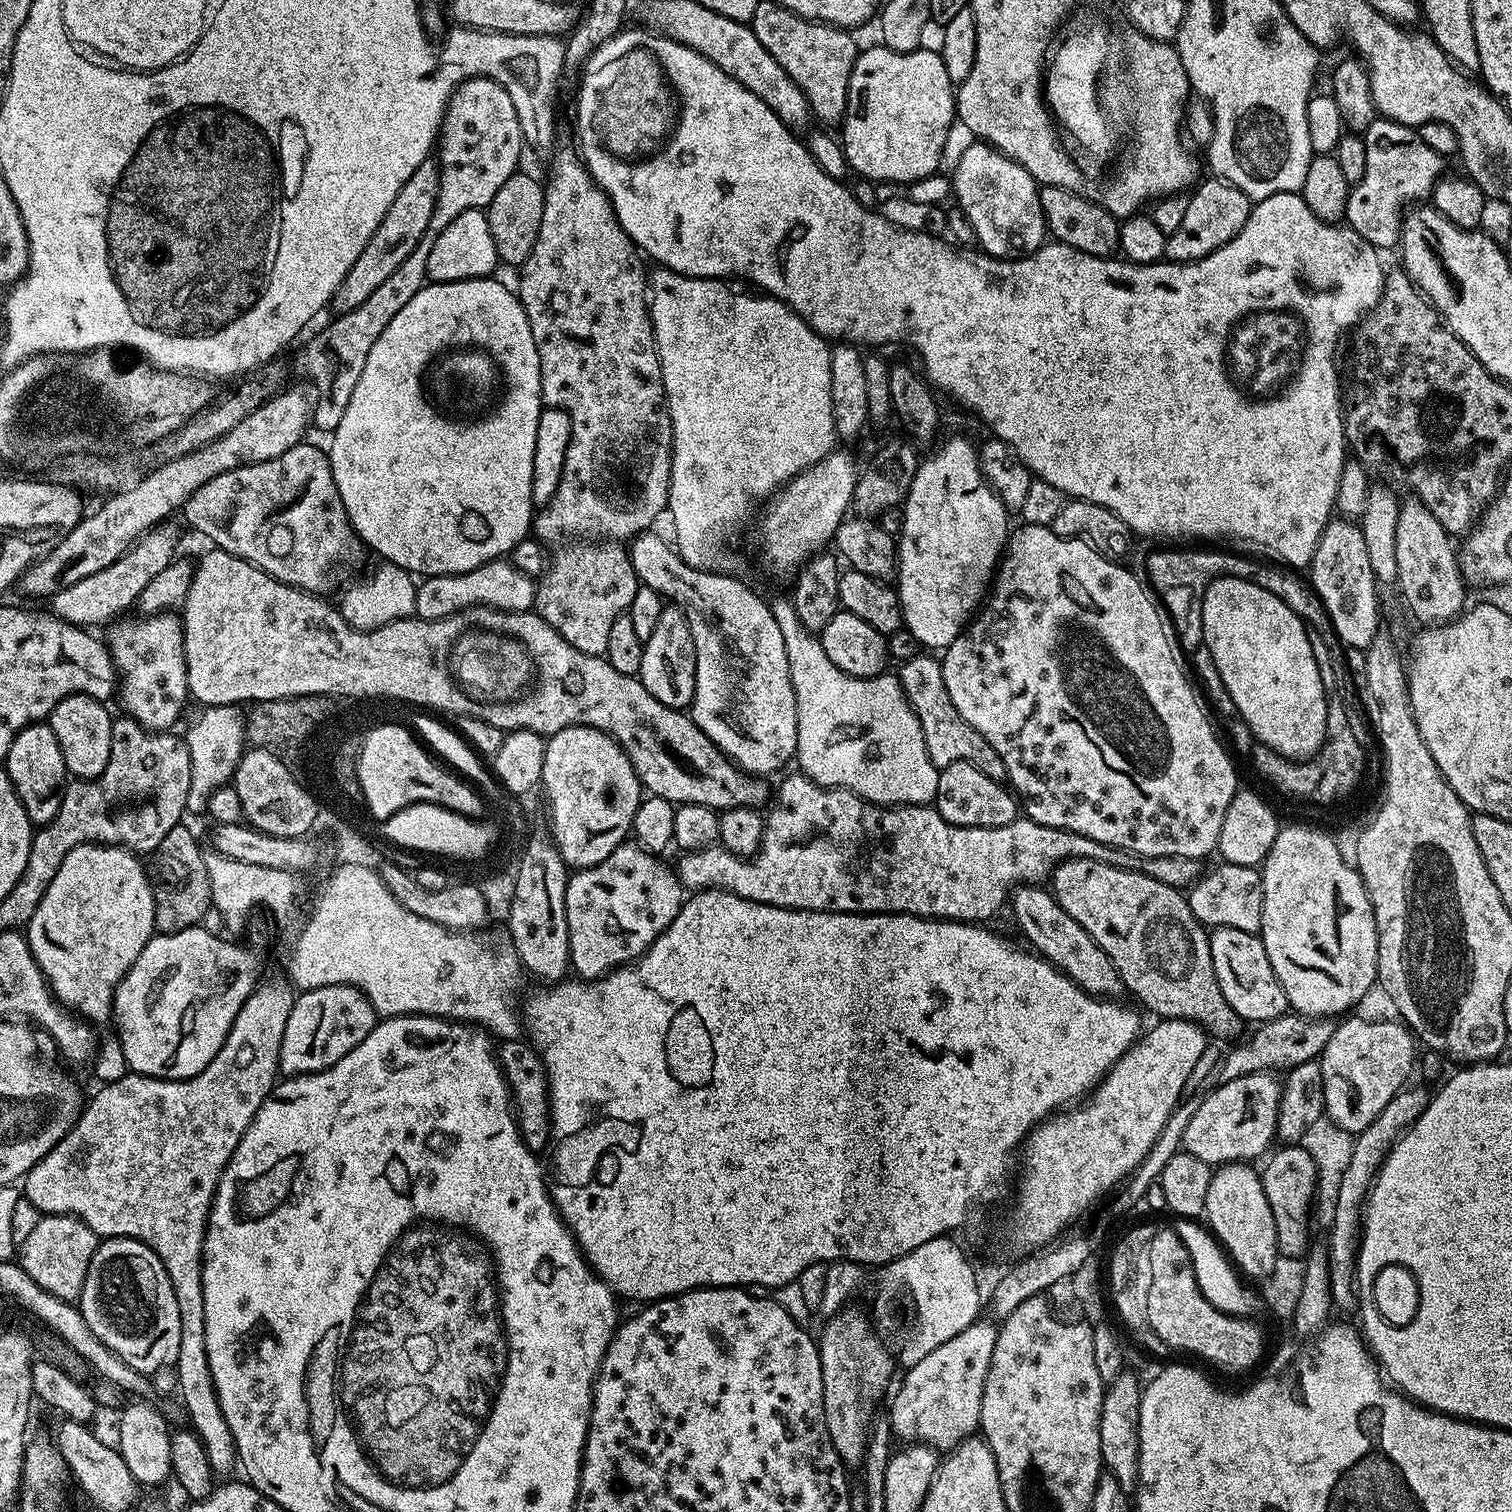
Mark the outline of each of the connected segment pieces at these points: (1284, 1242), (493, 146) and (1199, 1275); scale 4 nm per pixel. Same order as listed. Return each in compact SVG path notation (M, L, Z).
M1301 1146L1278 1148L1267 1157L1268 1165L1262 1168L1266 1202L1270 1202L1270 1210L1274 1214L1279 1255L1303 1257L1310 1247L1308 1211L1310 1213L1313 1211L1314 1197L1317 1195L1315 1162L1314 1158Z
M469 76L467 80L462 81L456 88L456 93L448 100L448 109L444 112L444 122L440 125L438 152L439 148L440 193L438 202L434 202L434 214L430 214L430 226L426 230L426 234L422 234L422 242L418 242L418 246L414 246L410 258L406 258L406 262L402 262L402 266L398 266L398 270L394 270L394 274L390 274L390 278L386 278L386 282L382 282L382 286L378 286L378 290L374 290L374 294L370 294L370 298L366 298L366 302L362 302L362 306L349 312L339 313L335 317L337 320L328 328L328 337L314 337L301 350L300 357L296 360L301 374L312 379L313 389L311 388L311 391L318 397L314 404L314 424L315 427L320 427L325 434L335 432L338 422L342 422L342 414L346 414L350 394L354 394L354 386L358 383L358 377L362 375L362 366L366 366L366 358L370 354L370 349L374 347L374 342L378 342L378 334L382 334L382 330L386 330L386 326L390 326L390 318L394 318L394 314L398 314L398 310L402 310L402 306L406 306L406 302L410 302L410 298L414 298L414 294L418 294L418 290L423 288L428 280L426 258L430 258L434 238L438 238L438 234L442 230L446 230L446 226L450 226L450 222L454 222L454 218L458 218L458 214L471 208L487 209L494 194L498 194L502 182L506 182L506 178L513 176L521 167L520 155L526 152L526 145L518 110L514 110L514 102L510 102L510 94L506 94L504 87L491 76Z
M1177 1217L1173 1221L1172 1227L1182 1238L1183 1245L1186 1246L1186 1250L1190 1254L1195 1280L1198 1282L1199 1289L1202 1290L1203 1297L1216 1309L1231 1316L1244 1319L1259 1317L1258 1314L1263 1313L1266 1308L1263 1295L1257 1289L1255 1291L1250 1288L1252 1286L1243 1280L1227 1253L1220 1247L1216 1237L1212 1235L1209 1229L1198 1224L1201 1223L1189 1217Z

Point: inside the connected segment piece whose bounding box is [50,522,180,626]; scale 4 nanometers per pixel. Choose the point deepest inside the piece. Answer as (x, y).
(100, 598)

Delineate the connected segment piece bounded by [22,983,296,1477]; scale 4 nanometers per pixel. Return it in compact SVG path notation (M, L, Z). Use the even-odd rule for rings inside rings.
M287 983L284 984L280 986L263 986L263 984L260 984L253 989L246 1002L242 1004L242 1010L238 1010L238 1014L230 1026L230 1034L226 1038L226 1042L222 1042L218 1054L214 1054L214 1058L208 1063L206 1070L202 1070L197 1076L191 1076L185 1080L160 1080L157 1076L129 1074L118 1078L118 1082L100 1084L97 1087L97 1092L89 1100L87 1097L80 1117L73 1124L70 1131L32 1167L28 1175L23 1177L22 1180L23 1199L25 1201L29 1200L37 1208L37 1213L50 1216L76 1216L86 1226L90 1226L90 1230L94 1230L97 1238L137 1240L150 1250L154 1250L154 1254L158 1254L158 1258L170 1278L170 1286L174 1286L174 1298L178 1301L178 1322L182 1322L182 1342L178 1342L178 1358L174 1365L176 1384L180 1387L180 1400L184 1403L185 1410L188 1411L189 1421L187 1420L187 1423L195 1432L196 1437L202 1442L202 1446L206 1450L206 1458L217 1477L224 1476L227 1472L237 1471L238 1457L234 1434L230 1434L230 1426L226 1426L222 1406L218 1406L218 1394L214 1390L214 1382L210 1374L210 1362L206 1358L206 1309L203 1308L202 1303L202 1262L200 1259L204 1256L204 1231L208 1225L208 1212L212 1209L212 1199L216 1193L218 1182L222 1178L222 1170L230 1162L238 1142L242 1142L242 1134L246 1134L254 1114L258 1114L262 1102L267 1100L278 1080L282 1034L286 1034L286 1021L290 1019L290 1010L293 1009L293 1002L296 997L293 987Z

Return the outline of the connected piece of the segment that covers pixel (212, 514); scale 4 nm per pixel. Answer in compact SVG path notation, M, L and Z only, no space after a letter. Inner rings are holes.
M308 443L296 444L278 458L210 478L186 501L182 517L194 531L209 536L219 551L249 560L292 588L315 593L316 548L324 548L324 568L332 572L336 564L352 564L359 558L362 541L342 506L327 451Z

